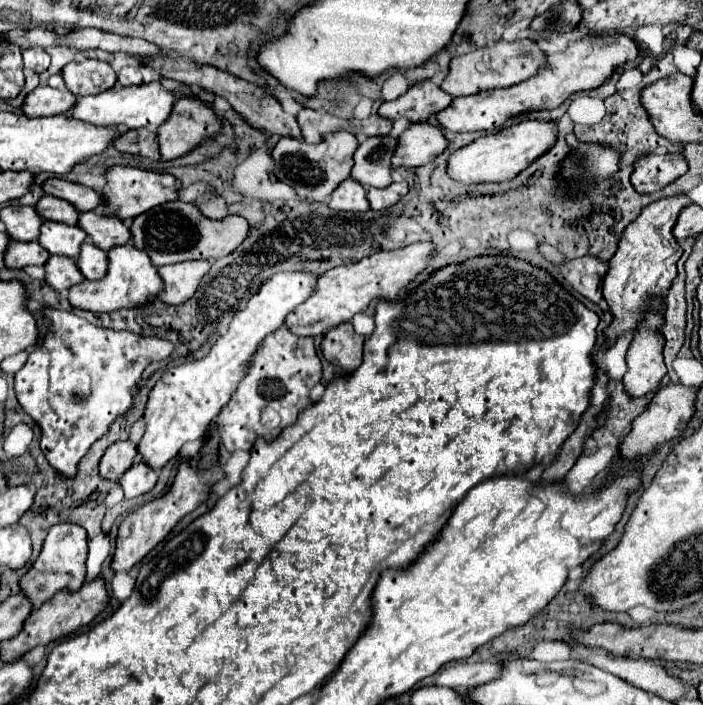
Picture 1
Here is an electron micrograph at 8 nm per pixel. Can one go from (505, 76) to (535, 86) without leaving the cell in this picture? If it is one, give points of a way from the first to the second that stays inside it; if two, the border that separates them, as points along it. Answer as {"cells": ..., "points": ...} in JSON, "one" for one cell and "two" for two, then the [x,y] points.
{"cells":"two","points":[[453,98],[473,95],[480,91],[518,85],[518,83],[522,83],[522,81],[526,81],[526,79],[538,73],[546,64],[547,56]]}

